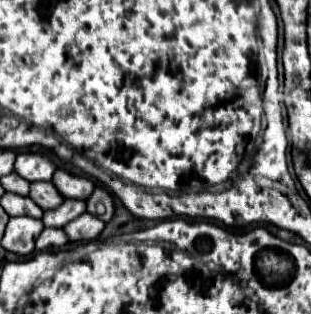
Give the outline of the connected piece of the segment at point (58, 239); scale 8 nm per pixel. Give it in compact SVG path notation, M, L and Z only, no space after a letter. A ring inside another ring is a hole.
M45 228L39 238L37 238L37 244L35 248L41 252L41 250L53 250L53 248L61 248L67 244L67 238L65 238L65 232L63 230L57 230L57 228Z

